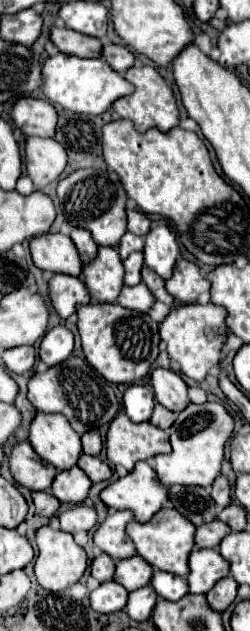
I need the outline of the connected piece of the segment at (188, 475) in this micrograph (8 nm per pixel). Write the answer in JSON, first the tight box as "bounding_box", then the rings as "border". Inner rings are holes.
{"bounding_box":[154,402,234,486],"border":[[[218,402],[188,404],[170,428],[172,452],[164,456],[154,456],[154,470],[164,486],[210,486],[220,474],[220,464],[224,458],[224,444],[232,436],[234,420]]]}

